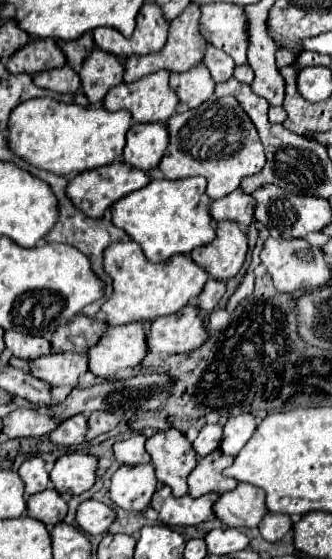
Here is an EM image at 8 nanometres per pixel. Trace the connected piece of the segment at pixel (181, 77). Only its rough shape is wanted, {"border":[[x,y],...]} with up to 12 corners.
{"border":[[206,65],[170,75],[182,103],[198,107],[214,95]]}

